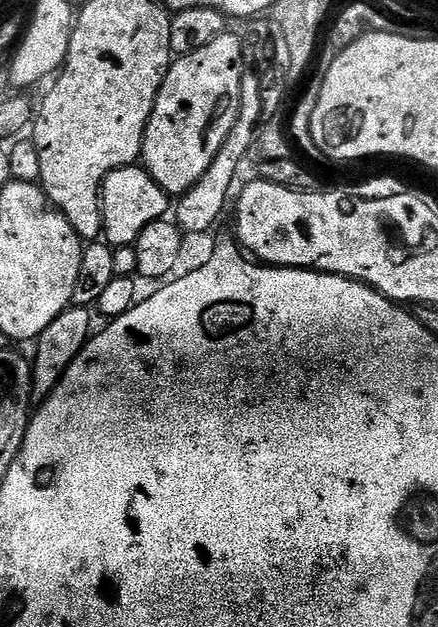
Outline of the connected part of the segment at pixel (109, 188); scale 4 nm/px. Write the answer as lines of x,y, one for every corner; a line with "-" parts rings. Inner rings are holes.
142,166
122,167
109,173
105,177
101,192
102,238
115,249
132,246
138,241
138,235
147,225
162,220
168,214
167,202
169,202
167,193
156,185
151,179
151,174

